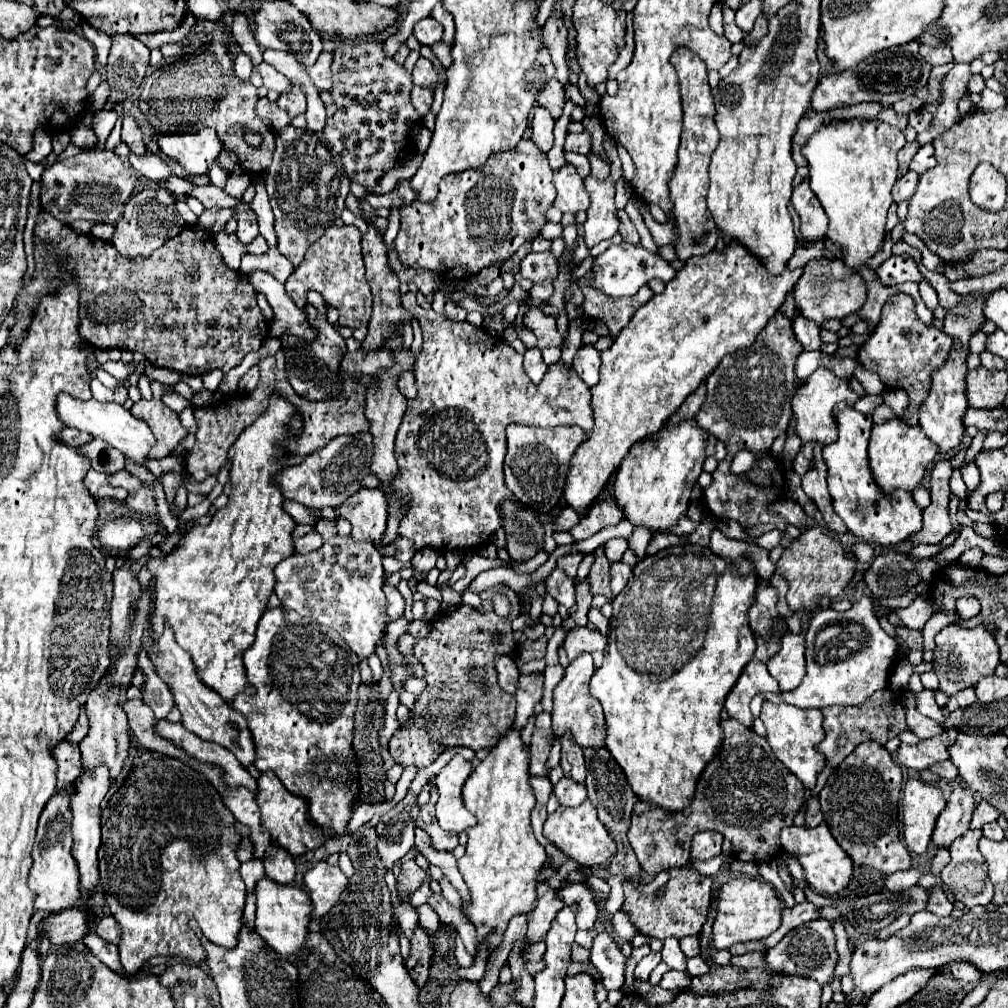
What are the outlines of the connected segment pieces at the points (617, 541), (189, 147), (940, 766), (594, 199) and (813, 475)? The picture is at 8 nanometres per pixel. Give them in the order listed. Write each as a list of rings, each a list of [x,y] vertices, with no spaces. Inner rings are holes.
[[[610,538],[604,546],[606,556],[608,556],[610,562],[618,562],[622,558],[622,554],[626,552],[626,548],[628,548],[628,542],[624,538]]]
[[[212,128],[184,134],[156,134],[156,142],[164,154],[176,158],[194,176],[206,174],[208,164],[222,152],[222,142]]]
[[[944,760],[944,762],[934,764],[930,770],[932,770],[932,772],[936,772],[938,776],[946,778],[946,780],[954,780],[954,778],[958,776],[958,770],[956,770],[956,766],[954,766],[950,760]]]
[[[592,174],[584,178],[586,192],[590,196],[588,218],[584,222],[586,230],[586,246],[592,248],[594,244],[612,238],[618,232],[618,216],[614,204],[614,180],[608,176],[606,180],[598,180]]]
[[[814,446],[814,460],[812,460],[812,466],[808,468],[808,472],[802,476],[802,488],[808,494],[808,498],[822,512],[826,526],[832,532],[844,534],[846,526],[838,518],[838,514],[834,514],[834,506],[832,506],[832,498],[830,498],[830,492],[828,492],[826,478],[828,478],[828,468],[826,468],[826,462],[822,458],[822,446]]]

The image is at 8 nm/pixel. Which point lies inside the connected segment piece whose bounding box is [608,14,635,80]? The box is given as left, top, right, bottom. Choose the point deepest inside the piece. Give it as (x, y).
(625, 56)

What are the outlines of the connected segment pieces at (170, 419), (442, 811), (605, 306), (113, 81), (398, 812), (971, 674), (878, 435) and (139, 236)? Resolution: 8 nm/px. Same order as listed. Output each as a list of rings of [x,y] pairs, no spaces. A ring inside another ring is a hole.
[[[152,380],[152,398],[150,400],[140,398],[130,408],[136,418],[146,420],[146,424],[152,428],[156,436],[156,446],[152,448],[150,458],[168,456],[180,444],[180,440],[188,436],[188,430],[182,426],[178,414],[162,402],[162,396],[168,392],[172,392],[170,384]]]
[[[456,754],[442,770],[440,774],[436,776],[436,788],[438,788],[438,802],[436,802],[436,818],[438,818],[438,824],[444,828],[444,830],[450,830],[450,832],[462,832],[470,826],[476,824],[476,818],[474,814],[470,814],[462,802],[462,784],[464,780],[470,776],[472,772],[472,764],[468,760],[464,760],[460,754]]]
[[[588,270],[582,278],[576,280],[576,284],[580,286],[582,294],[584,294],[584,304],[582,304],[582,310],[584,310],[584,316],[592,318],[592,320],[602,320],[610,334],[616,338],[616,334],[632,320],[634,312],[652,298],[652,290],[650,286],[644,286],[638,294],[630,296],[630,298],[606,298],[604,294],[598,294],[598,290],[588,288],[586,282],[592,278],[592,270]]]
[[[112,34],[112,50],[106,64],[106,82],[110,86],[108,102],[104,110],[110,110],[116,102],[130,98],[142,84],[148,68],[150,48],[136,36]]]
[[[406,794],[402,802],[396,804],[376,826],[378,860],[386,870],[390,870],[412,846],[414,846],[414,822],[418,816],[416,796]]]
[[[946,626],[936,634],[936,650],[934,650],[934,672],[940,680],[940,690],[946,694],[954,694],[966,686],[976,686],[982,676],[990,676],[996,672],[1000,664],[998,644],[994,634],[986,626],[976,626],[972,630],[960,626]]]
[[[890,418],[880,424],[872,426],[872,436],[870,436],[870,446],[868,446],[868,458],[870,458],[870,468],[874,474],[876,484],[890,494],[896,488],[904,490],[914,490],[922,484],[924,474],[934,462],[934,456],[938,454],[938,448],[926,434],[922,434],[920,426],[910,426],[902,418]]]
[[[164,188],[160,190],[140,190],[136,192],[130,202],[124,208],[122,218],[116,224],[116,232],[112,236],[112,244],[124,258],[138,258],[138,256],[150,256],[158,246],[162,246],[166,240],[170,240],[178,230],[182,230],[186,222],[180,218],[172,194]]]

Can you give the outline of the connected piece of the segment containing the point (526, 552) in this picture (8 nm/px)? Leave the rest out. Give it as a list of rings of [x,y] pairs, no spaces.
[[[506,500],[506,502],[500,502],[498,506],[500,510],[500,516],[502,516],[502,528],[506,532],[506,550],[510,554],[510,558],[514,562],[528,562],[536,556],[536,552],[540,552],[544,548],[544,526],[542,522],[538,522],[538,514],[520,504],[520,502],[512,502],[512,500]]]

